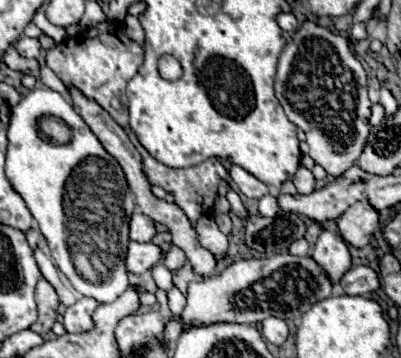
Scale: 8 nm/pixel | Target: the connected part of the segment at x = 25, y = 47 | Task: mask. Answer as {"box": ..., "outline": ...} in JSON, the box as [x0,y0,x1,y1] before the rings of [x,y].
{"box":[16,37,40,59],"outline":[[[22,37],[18,43],[16,43],[16,51],[22,55],[22,57],[28,57],[28,59],[36,59],[38,53],[40,53],[40,43],[38,39],[30,39],[30,37]]]}

